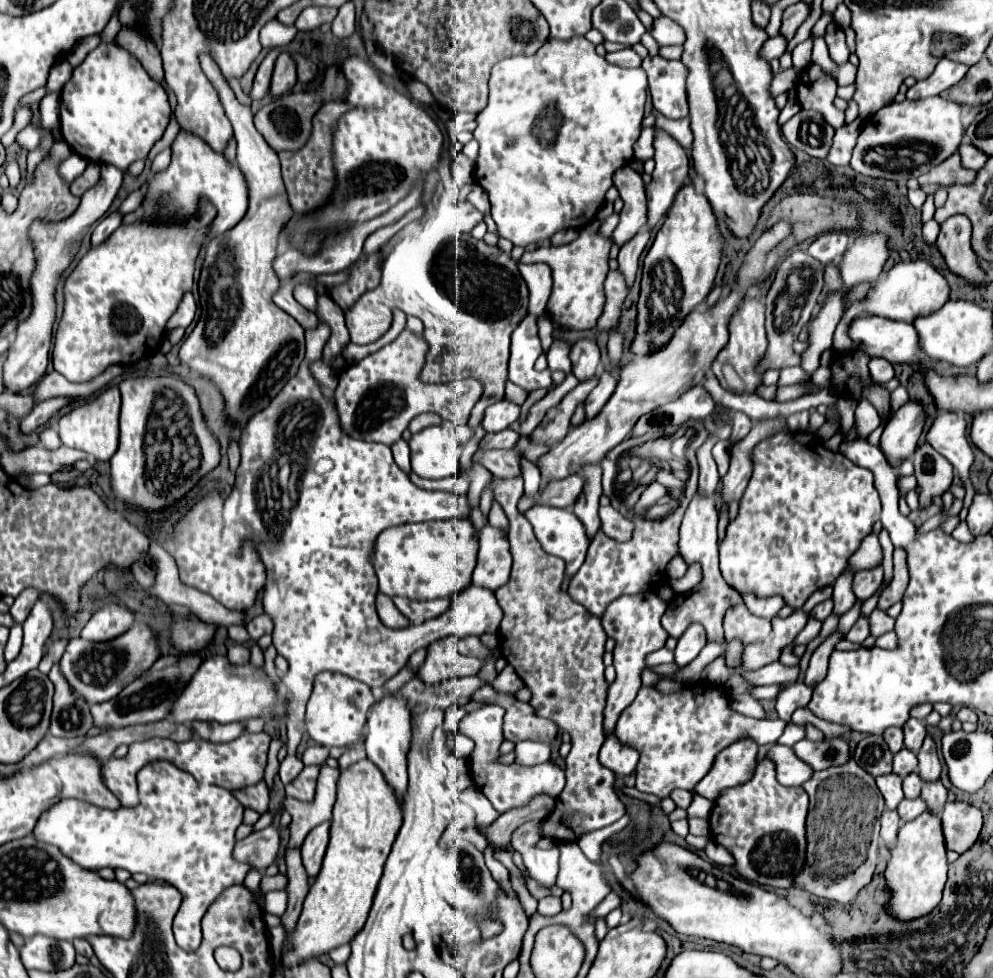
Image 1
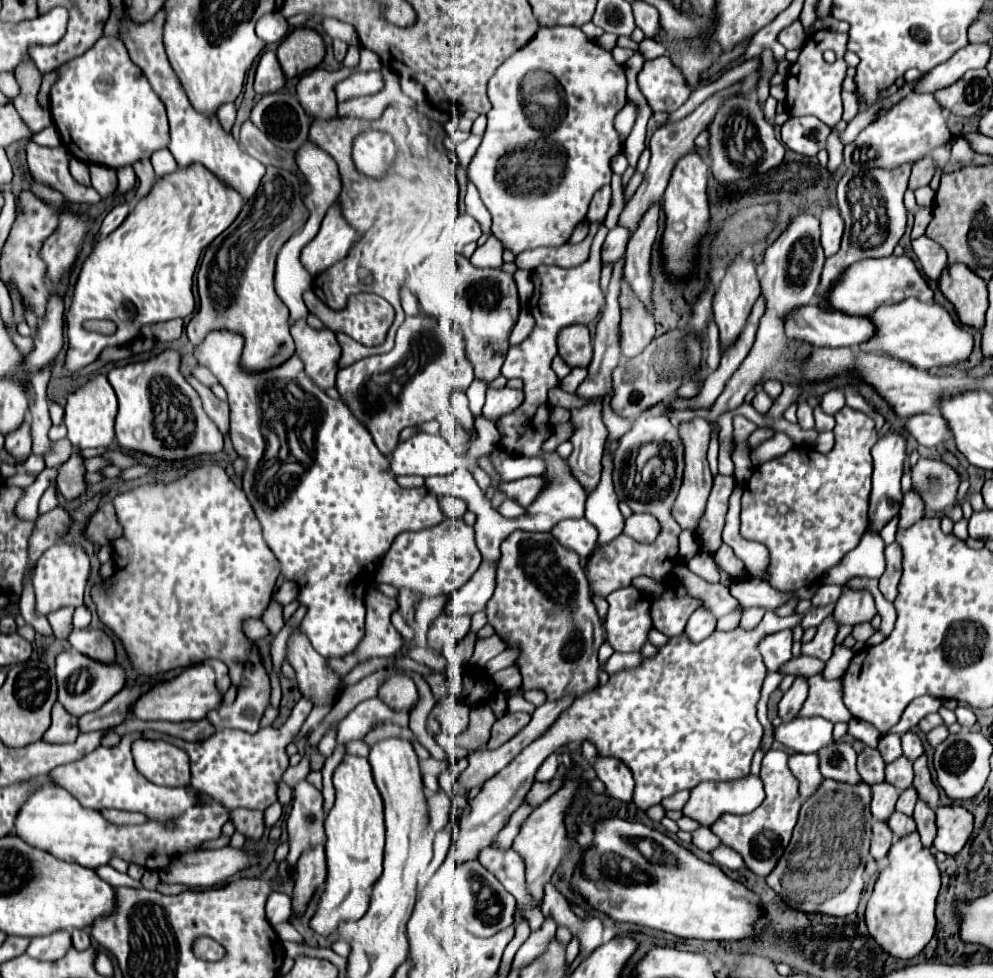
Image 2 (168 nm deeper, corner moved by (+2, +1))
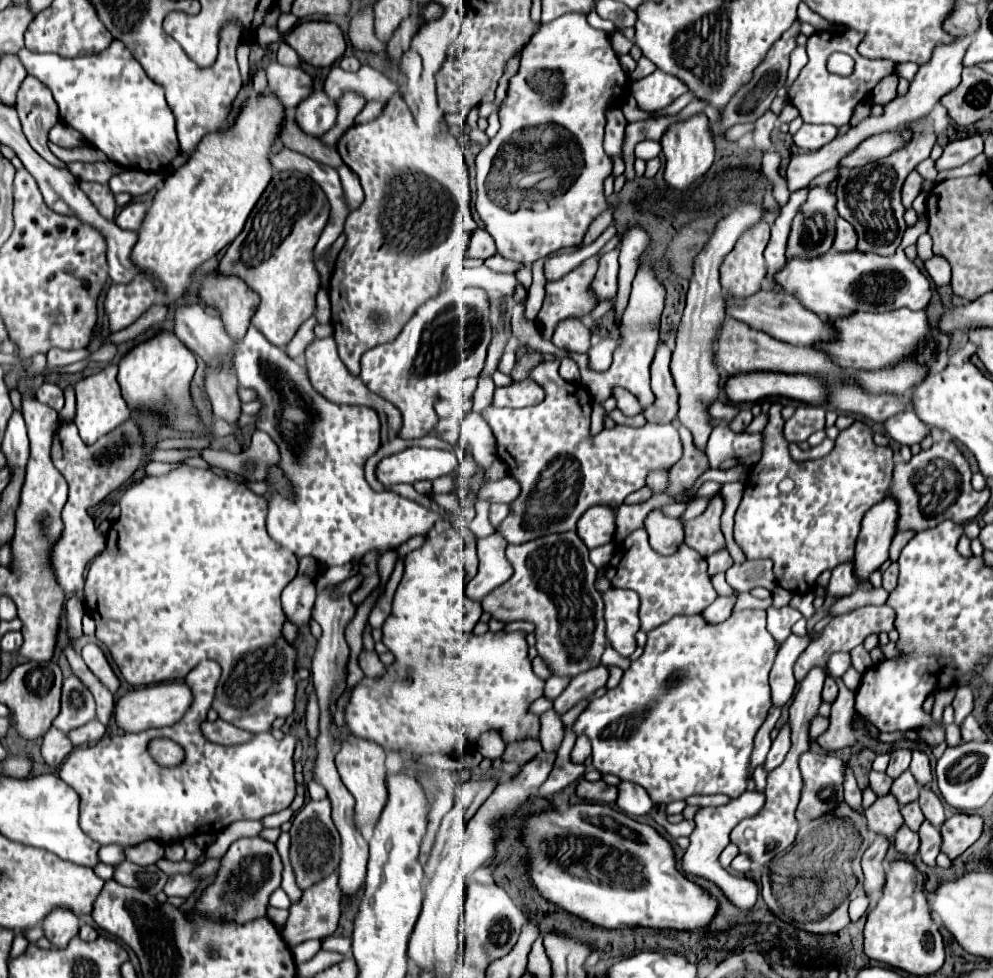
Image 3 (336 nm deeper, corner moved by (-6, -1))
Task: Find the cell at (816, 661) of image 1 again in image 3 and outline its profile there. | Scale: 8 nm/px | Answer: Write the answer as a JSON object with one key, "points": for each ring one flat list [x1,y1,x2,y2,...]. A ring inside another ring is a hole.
{"points":[[786,724,786,726,780,730,778,738,772,742,772,748,770,748,770,752,768,752,768,756,766,756,766,762,764,762,764,770,770,772,770,770,774,770,776,766,780,766,782,760,784,760,784,756,788,754,788,750,790,750,790,726]]}

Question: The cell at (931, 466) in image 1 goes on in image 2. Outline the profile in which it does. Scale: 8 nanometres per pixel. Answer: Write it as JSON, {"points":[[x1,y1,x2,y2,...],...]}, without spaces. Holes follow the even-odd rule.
{"points":[[910,490,908,494,904,494,904,502,902,502,902,508,900,508,900,524,898,524,898,528,912,526,922,516,924,516,922,496,916,490]]}

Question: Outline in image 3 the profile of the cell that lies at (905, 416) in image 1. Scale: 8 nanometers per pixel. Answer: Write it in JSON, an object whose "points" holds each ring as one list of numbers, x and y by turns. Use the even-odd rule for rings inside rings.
{"points":[[888,494,880,504,872,506,862,520,854,552,854,578,856,582,868,580,888,560,888,548,896,532,898,506]]}

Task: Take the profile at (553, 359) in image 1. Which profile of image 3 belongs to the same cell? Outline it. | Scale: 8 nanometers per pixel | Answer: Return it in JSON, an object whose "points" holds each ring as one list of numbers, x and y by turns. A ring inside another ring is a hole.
{"points":[[564,358,560,362,560,376,566,378,568,382,578,382,580,380,580,370,578,370,576,362,570,360,570,358]]}

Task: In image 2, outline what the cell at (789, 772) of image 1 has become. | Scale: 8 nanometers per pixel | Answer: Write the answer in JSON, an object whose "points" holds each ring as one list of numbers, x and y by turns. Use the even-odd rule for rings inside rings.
{"points":[[792,754,788,758,790,772,800,782,800,796,806,800,822,782,822,774,818,774,818,756,816,754]]}

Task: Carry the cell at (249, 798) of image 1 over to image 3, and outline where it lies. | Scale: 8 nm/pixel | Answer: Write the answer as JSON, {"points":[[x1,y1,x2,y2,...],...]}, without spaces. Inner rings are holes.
{"points":[[258,836,236,840,222,856,214,882,202,892,192,910,210,912,214,920,238,920,238,924,246,924,246,920,266,916,268,898,276,888,280,888,280,880,282,860,272,842,266,842]]}

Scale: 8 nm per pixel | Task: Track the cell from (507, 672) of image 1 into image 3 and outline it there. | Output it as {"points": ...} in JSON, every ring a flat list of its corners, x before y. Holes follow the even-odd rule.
{"points":[[548,710,540,716,540,722,542,722,542,748,546,752,558,752,564,738,564,726,560,716,554,710]]}

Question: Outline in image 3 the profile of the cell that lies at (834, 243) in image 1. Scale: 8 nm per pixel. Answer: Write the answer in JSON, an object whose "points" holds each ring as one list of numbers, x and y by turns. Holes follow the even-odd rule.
{"points":[[840,216,836,218,836,238,834,238,834,250,838,252,848,252,854,250,858,242,858,236,852,228,852,224,846,224,846,220,842,220]]}

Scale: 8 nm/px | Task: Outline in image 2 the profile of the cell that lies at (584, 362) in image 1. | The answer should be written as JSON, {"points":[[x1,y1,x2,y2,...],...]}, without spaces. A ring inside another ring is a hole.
{"points":[[568,326,558,336,558,354,570,368,588,366,592,360,592,338,586,326]]}

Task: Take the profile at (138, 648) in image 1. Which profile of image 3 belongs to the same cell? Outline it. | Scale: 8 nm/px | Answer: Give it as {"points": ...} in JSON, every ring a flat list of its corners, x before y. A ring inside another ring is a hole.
{"points":[[70,676,64,680,62,688,62,708,54,720,54,728,62,732,70,732,94,718,94,698,90,690,76,678]]}

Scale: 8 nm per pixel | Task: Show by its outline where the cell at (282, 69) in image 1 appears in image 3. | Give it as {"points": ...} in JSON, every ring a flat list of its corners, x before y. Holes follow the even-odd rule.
{"points":[[300,22,286,34,286,42,298,52,298,56,316,68,332,66,346,50,342,30,334,22]]}

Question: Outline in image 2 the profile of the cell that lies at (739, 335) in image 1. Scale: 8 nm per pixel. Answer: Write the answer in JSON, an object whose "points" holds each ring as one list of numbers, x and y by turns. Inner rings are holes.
{"points":[[738,256,734,260,734,264,726,270,726,276,720,282,718,292,714,294,714,306,712,306,712,314,714,320,718,324,720,330,720,350,724,352,730,344,736,342,736,338,742,334,742,330,746,328,750,310,754,306,754,302,760,296,760,284,758,284,758,276,756,276,756,264,752,262,752,258,744,258]]}

